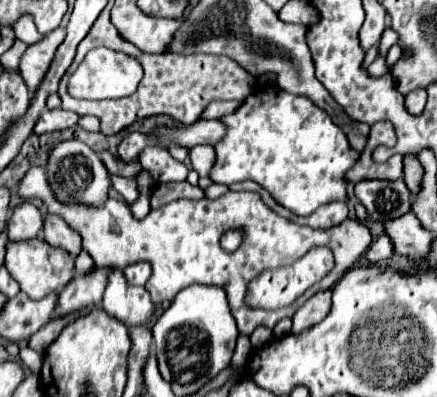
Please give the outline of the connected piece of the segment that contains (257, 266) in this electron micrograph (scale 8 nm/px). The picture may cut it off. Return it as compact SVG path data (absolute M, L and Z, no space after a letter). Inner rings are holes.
M34 165L32 169L28 169L28 173L20 179L16 193L20 199L42 199L46 203L48 213L62 217L72 229L76 229L84 239L84 249L92 255L98 267L116 265L124 269L130 263L148 261L152 265L152 277L148 279L146 289L150 293L150 299L156 305L160 305L164 299L172 301L180 289L194 283L222 287L228 295L232 315L242 335L250 335L258 325L266 325L272 329L280 319L292 317L296 309L314 293L334 287L344 273L368 251L372 243L368 227L360 221L348 223L346 219L340 225L324 229L324 231L302 227L292 221L286 221L284 217L278 217L272 209L268 209L262 203L260 195L256 193L228 191L226 195L214 201L212 199L200 199L200 201L178 199L158 209L152 209L144 219L134 219L130 205L118 199L108 199L100 207L60 203L56 195L52 193L52 187L48 185L44 167L40 165ZM236 227L242 227L244 243L234 253L226 253L220 247L220 235L226 229L236 229ZM312 245L326 245L334 253L335 265L322 281L312 285L298 301L294 301L290 307L284 307L284 309L260 311L260 309L249 309L245 305L244 297L248 281L258 276L264 269L284 267L298 261L308 249L312 249Z

